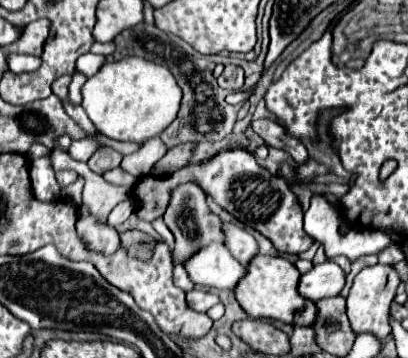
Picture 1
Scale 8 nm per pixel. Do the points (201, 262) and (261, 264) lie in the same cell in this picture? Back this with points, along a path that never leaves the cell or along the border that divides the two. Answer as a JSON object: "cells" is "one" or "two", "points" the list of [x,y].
{"cells":"two","points":[[234,290],[237,287],[237,282],[240,282],[241,278],[244,278],[245,274],[248,273],[247,266]]}

